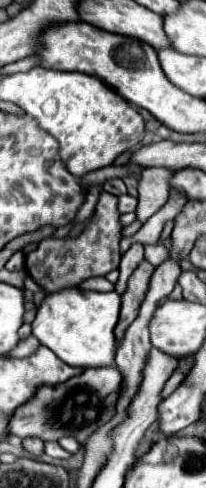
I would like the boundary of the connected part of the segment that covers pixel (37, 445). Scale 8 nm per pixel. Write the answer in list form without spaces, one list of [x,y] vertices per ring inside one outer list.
[[[28,437],[28,439],[22,441],[22,445],[24,445],[24,449],[26,449],[30,455],[34,455],[34,457],[42,455],[42,449],[44,449],[44,441],[42,441],[42,439],[32,439],[32,437]]]

